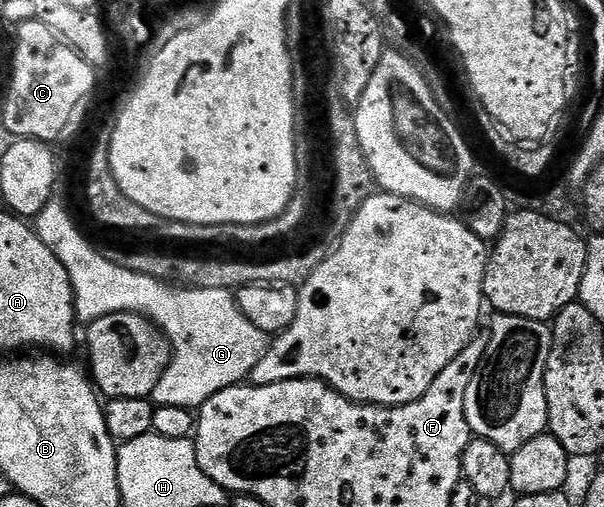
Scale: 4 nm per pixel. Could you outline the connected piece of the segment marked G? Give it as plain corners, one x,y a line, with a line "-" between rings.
50,201
35,216
35,230
43,245
47,245
47,249
59,257
63,269
67,269
76,318
88,325
99,317
130,311
157,324
171,344
169,364
151,396
156,406
179,405
200,409
215,393
248,380
251,369
255,369
255,365
259,365
259,357
263,357
267,336
247,321
233,291
190,291
135,273
120,262
112,263
85,240
68,209
57,202

